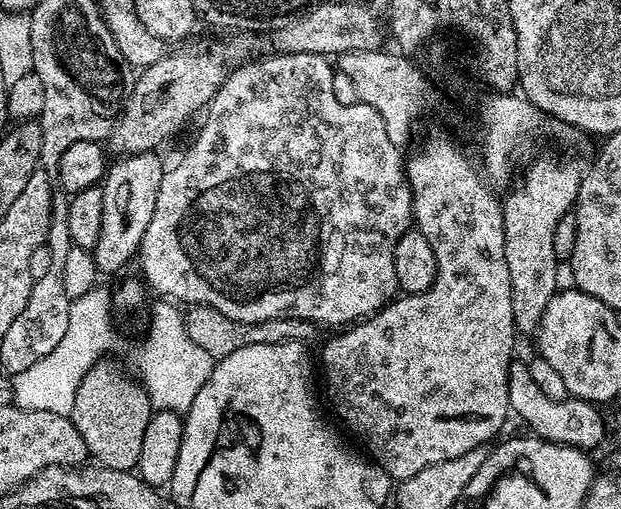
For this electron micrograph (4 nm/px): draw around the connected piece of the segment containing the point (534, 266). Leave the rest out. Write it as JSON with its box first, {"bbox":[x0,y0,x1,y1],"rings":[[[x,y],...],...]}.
{"bbox":[502,155,584,332],"rings":[[[543,155],[540,159],[535,159],[527,167],[527,172],[523,176],[518,176],[519,184],[508,193],[507,199],[502,200],[503,204],[503,224],[505,225],[505,265],[509,265],[509,285],[511,286],[511,300],[513,301],[513,317],[515,318],[516,332],[531,331],[538,332],[539,322],[541,321],[541,313],[545,313],[545,305],[549,305],[549,301],[556,293],[556,270],[559,263],[557,253],[553,253],[553,232],[557,229],[557,221],[561,221],[561,217],[565,217],[575,206],[575,199],[579,196],[579,183],[582,181],[584,172],[579,171],[579,167],[571,159],[562,159],[559,155]]]}

